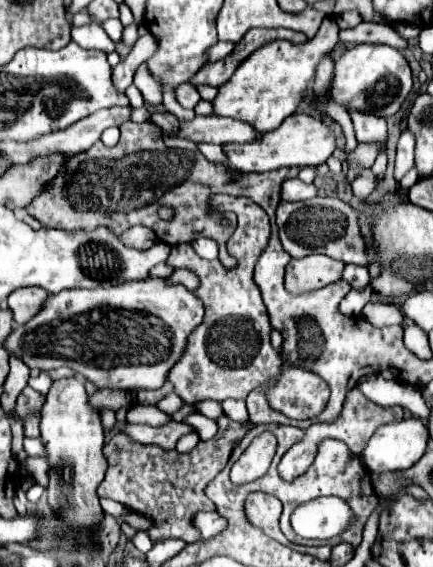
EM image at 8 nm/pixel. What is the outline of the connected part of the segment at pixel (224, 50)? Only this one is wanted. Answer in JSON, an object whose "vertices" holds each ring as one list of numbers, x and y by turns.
{"vertices":[[219,41,209,49,209,61,219,61,225,59,231,53,231,43,229,41]]}

